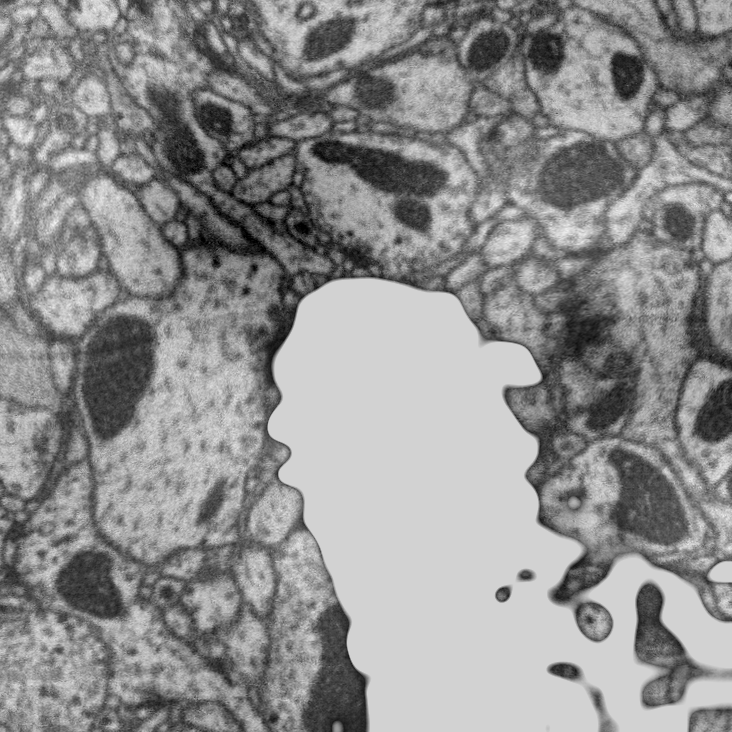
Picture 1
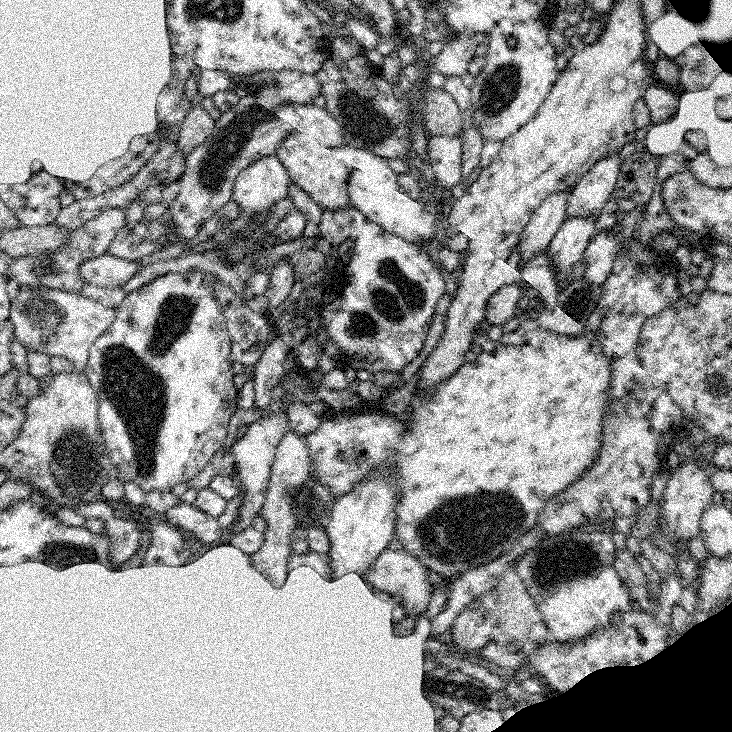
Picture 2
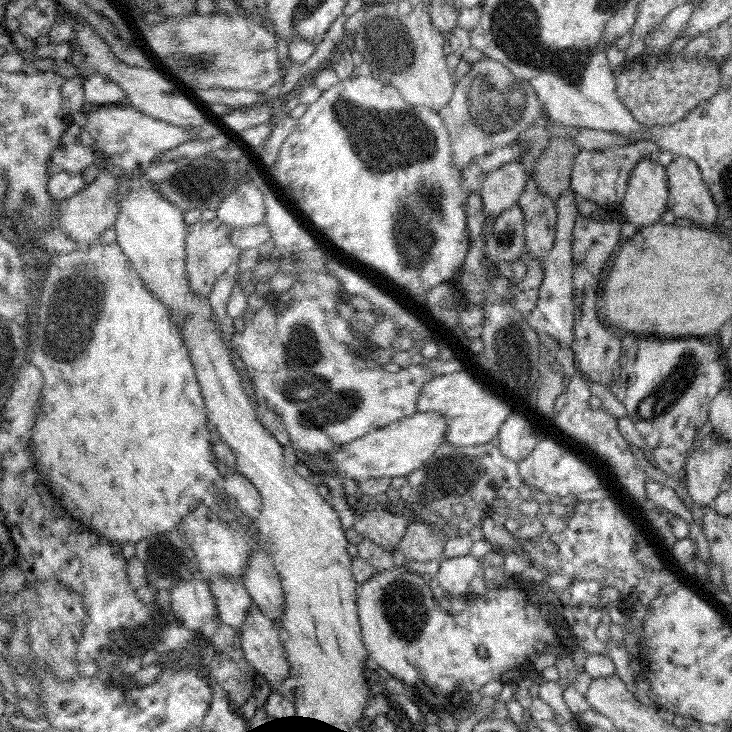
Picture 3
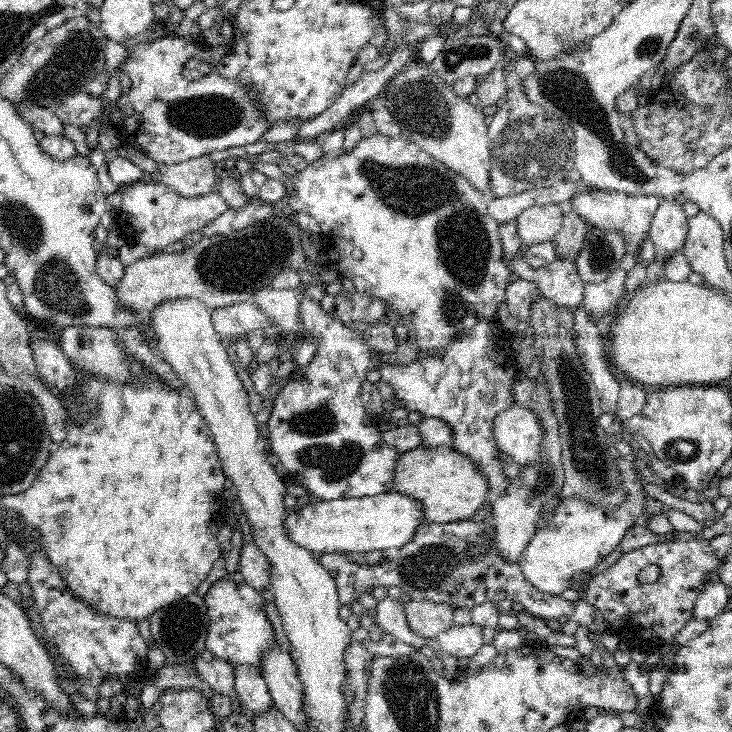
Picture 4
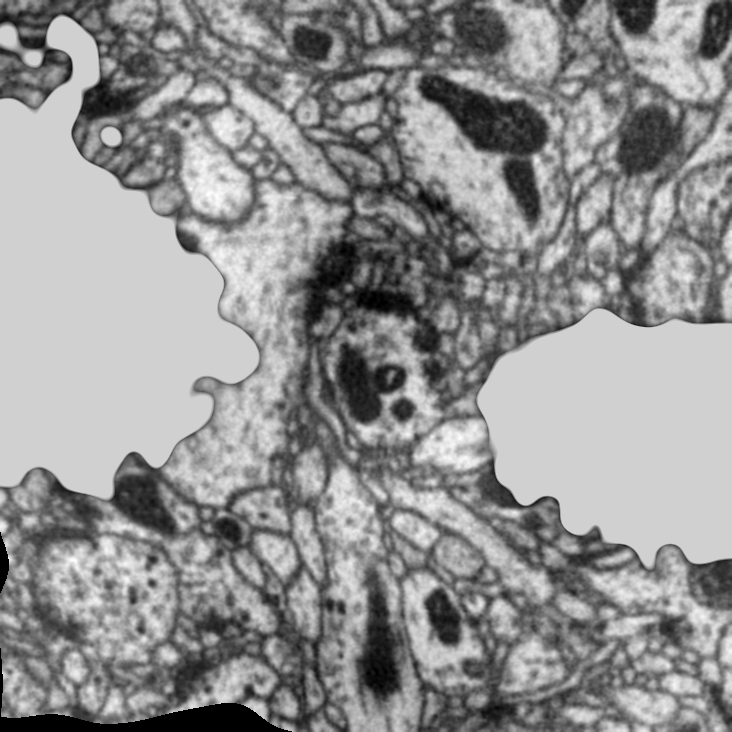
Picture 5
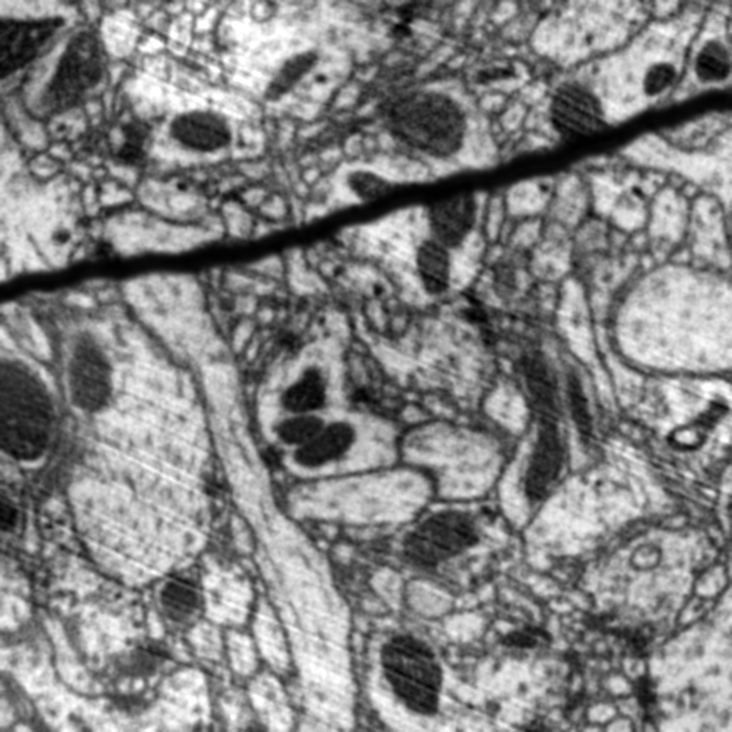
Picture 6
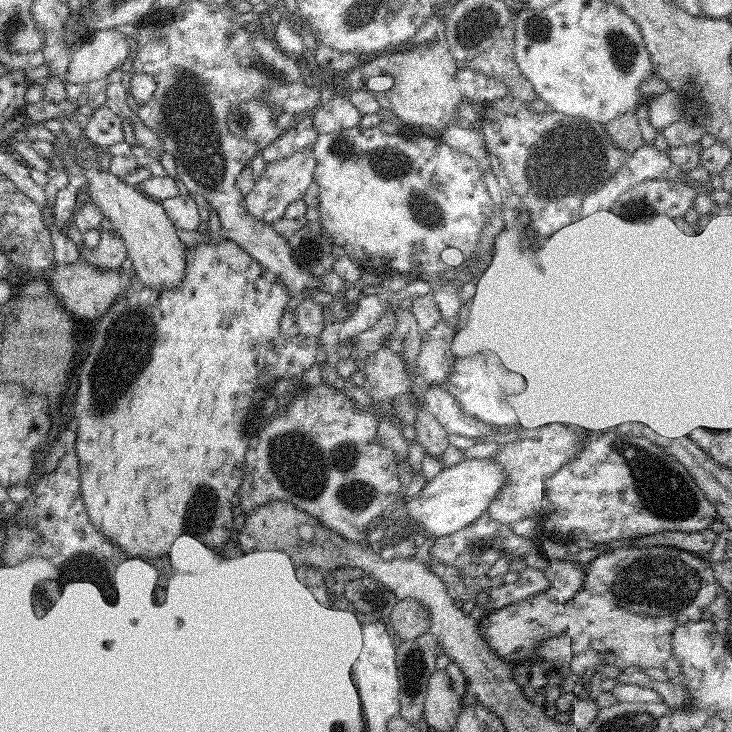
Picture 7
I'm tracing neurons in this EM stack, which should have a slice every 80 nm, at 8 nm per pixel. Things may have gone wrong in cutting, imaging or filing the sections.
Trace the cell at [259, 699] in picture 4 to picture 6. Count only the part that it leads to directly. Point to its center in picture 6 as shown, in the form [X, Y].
[244, 659]

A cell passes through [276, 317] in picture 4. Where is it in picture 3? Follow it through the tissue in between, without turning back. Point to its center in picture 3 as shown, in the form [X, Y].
[243, 208]

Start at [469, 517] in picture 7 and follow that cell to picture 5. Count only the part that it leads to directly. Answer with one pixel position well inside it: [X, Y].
[457, 445]

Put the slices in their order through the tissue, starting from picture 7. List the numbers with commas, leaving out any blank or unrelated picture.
7, 1, 5, 2, 3, 6, 4

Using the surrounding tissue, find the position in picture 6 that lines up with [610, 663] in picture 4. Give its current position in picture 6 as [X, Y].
[604, 650]

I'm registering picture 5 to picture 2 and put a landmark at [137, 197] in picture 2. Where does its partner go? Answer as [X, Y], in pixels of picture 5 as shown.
[631, 283]

